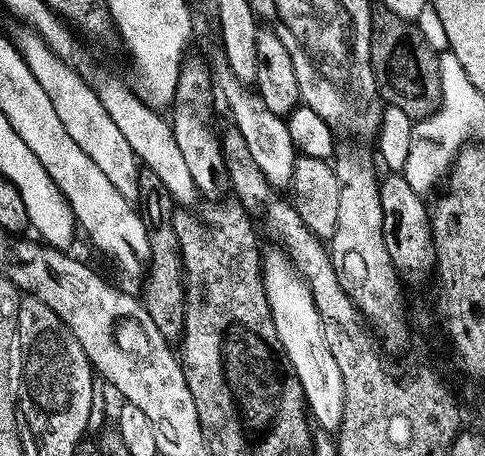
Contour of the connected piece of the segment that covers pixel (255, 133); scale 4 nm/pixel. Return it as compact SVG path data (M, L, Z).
M214 41L208 45L205 59L211 72L212 86L218 91L218 94L220 91L229 105L235 121L235 129L245 138L253 161L265 173L266 179L269 180L272 187L276 189L288 188L292 181L292 174L295 172L297 150L291 139L286 120L263 108L263 102L258 92L252 91L239 81L228 63L225 50L218 42Z

